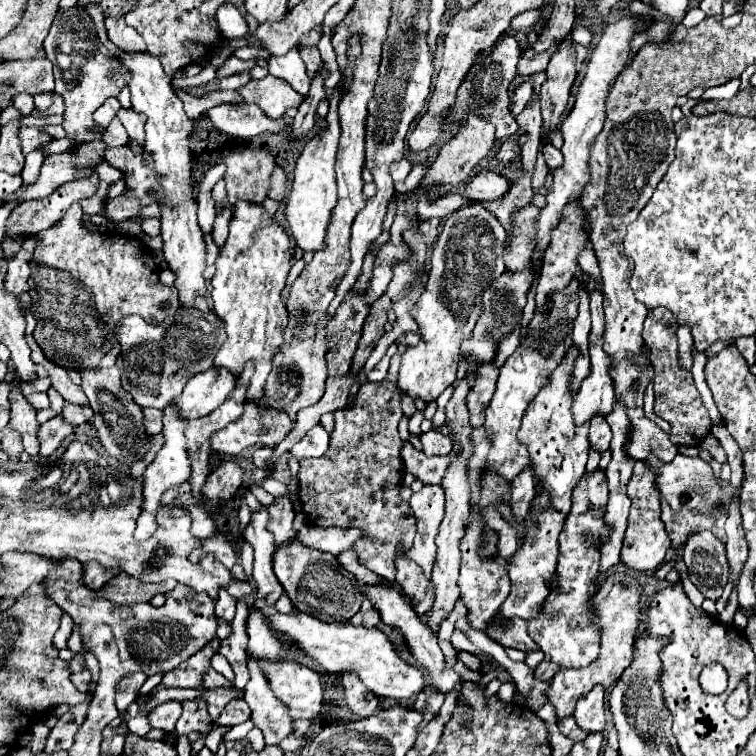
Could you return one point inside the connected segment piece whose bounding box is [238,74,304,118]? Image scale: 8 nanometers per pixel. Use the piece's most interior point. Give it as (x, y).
(273, 95)

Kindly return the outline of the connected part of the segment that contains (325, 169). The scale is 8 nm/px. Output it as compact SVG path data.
M340 86L334 90L330 98L330 112L326 116L328 128L318 134L318 138L312 138L306 148L302 150L296 170L294 170L294 182L292 190L286 198L284 216L288 222L288 234L294 238L296 246L302 252L318 252L326 248L326 228L332 216L332 208L336 206L336 174L334 174L334 162L336 162L336 148L340 138L340 124L336 116L336 106L340 98Z

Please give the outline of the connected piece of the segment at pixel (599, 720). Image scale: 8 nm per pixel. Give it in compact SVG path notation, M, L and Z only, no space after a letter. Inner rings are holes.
M596 686L592 688L582 700L580 704L576 704L574 710L574 720L576 724L586 730L588 734L600 732L606 726L606 714L604 714L604 688Z

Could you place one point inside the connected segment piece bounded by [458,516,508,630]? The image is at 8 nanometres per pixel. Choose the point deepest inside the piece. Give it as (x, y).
(483, 585)

